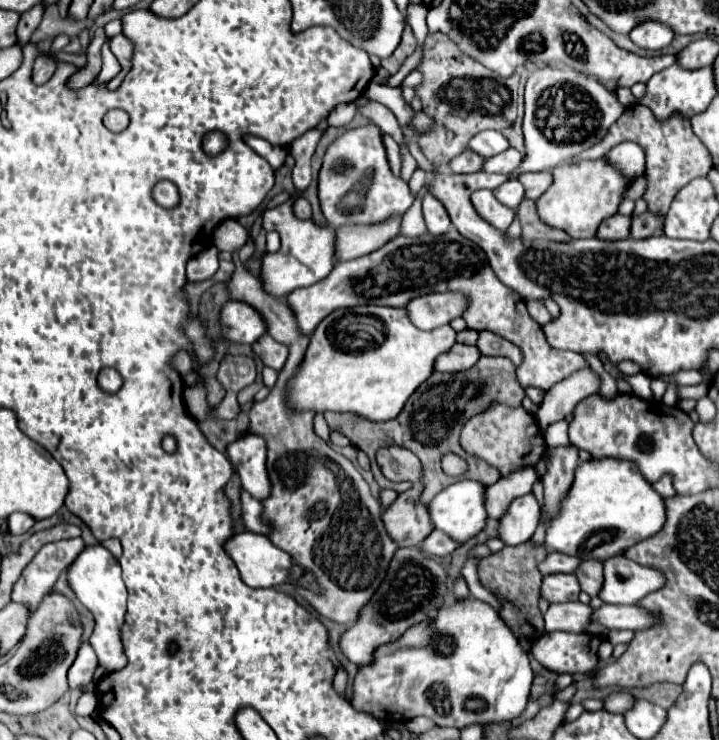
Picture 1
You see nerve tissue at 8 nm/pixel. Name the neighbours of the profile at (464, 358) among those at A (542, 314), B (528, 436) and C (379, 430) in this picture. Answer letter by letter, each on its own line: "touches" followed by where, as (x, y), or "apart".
A: apart
B: apart
C: touches (459, 371)

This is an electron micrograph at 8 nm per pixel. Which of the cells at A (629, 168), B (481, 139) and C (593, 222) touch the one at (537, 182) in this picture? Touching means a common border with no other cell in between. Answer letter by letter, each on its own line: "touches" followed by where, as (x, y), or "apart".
A: apart
B: apart
C: touches (548, 187)

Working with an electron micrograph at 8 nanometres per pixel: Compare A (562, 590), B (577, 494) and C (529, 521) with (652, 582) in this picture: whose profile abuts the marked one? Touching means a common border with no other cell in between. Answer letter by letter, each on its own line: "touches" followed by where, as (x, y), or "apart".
A: apart
B: touches (612, 556)
C: apart

